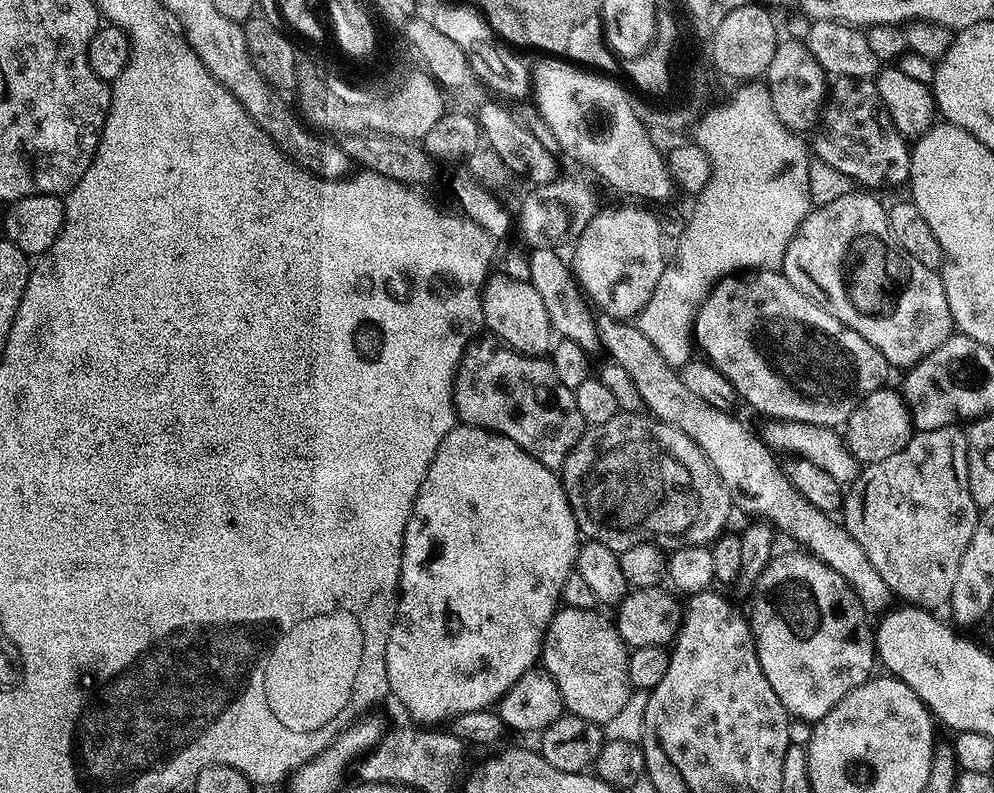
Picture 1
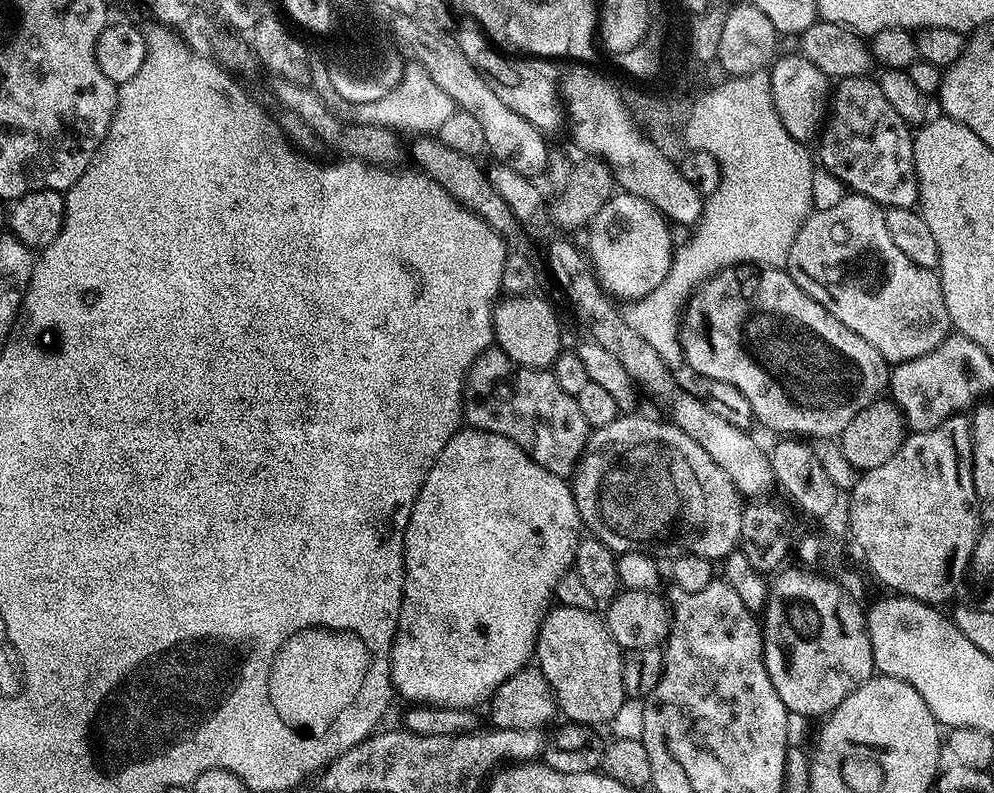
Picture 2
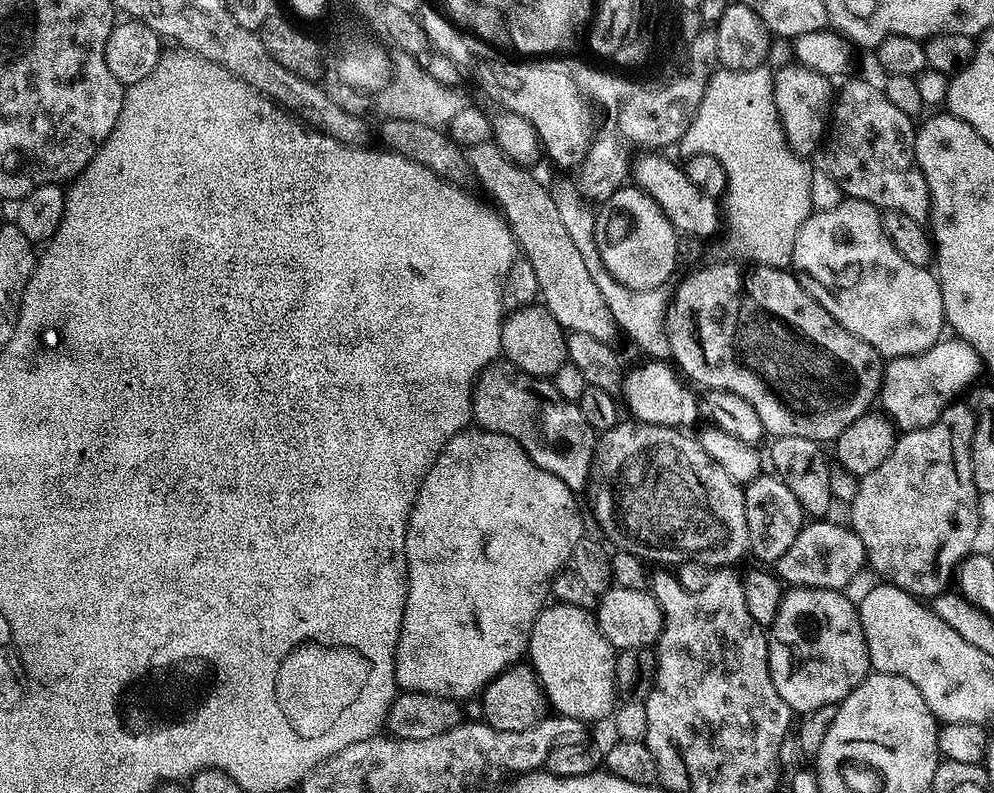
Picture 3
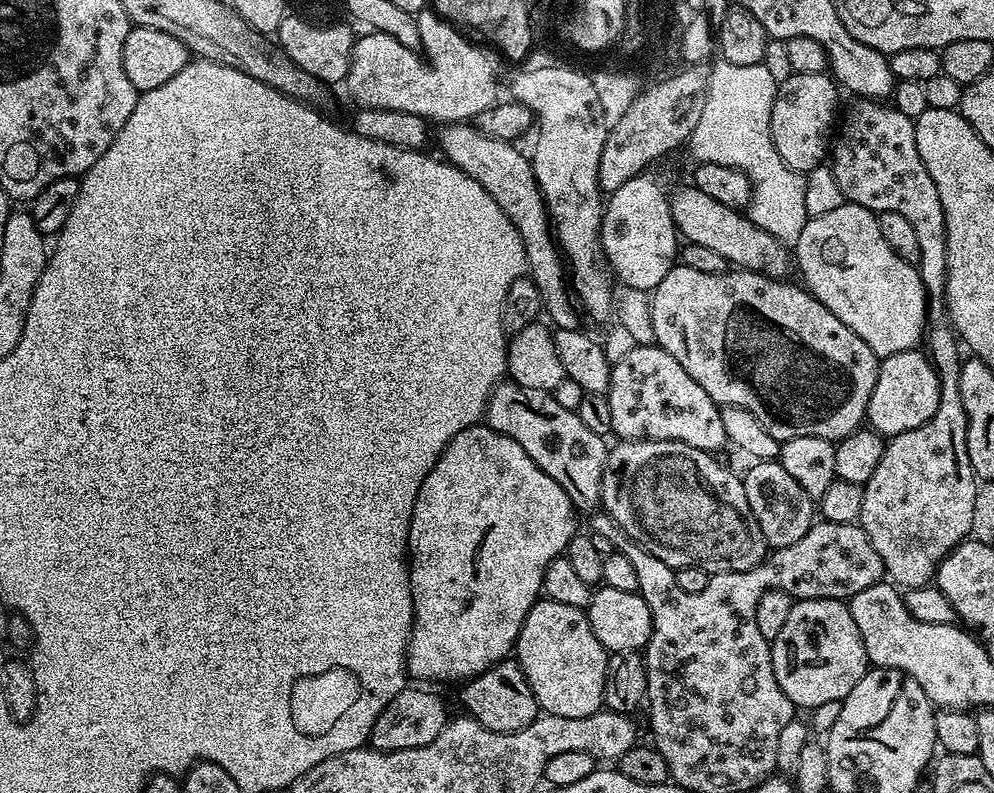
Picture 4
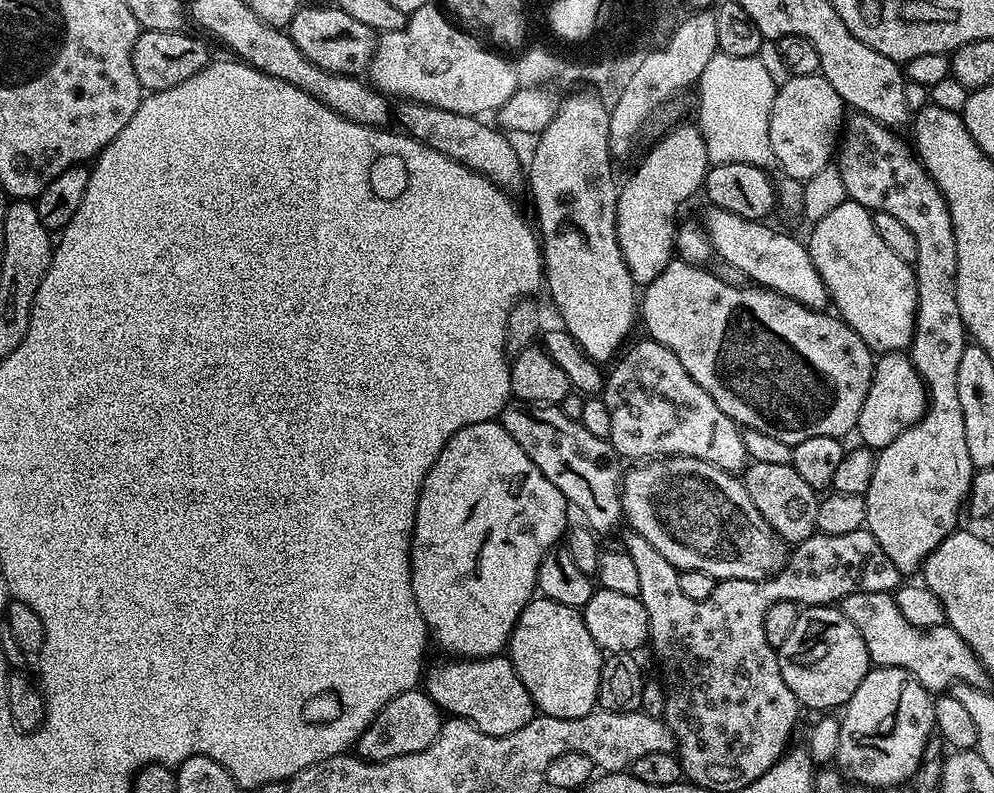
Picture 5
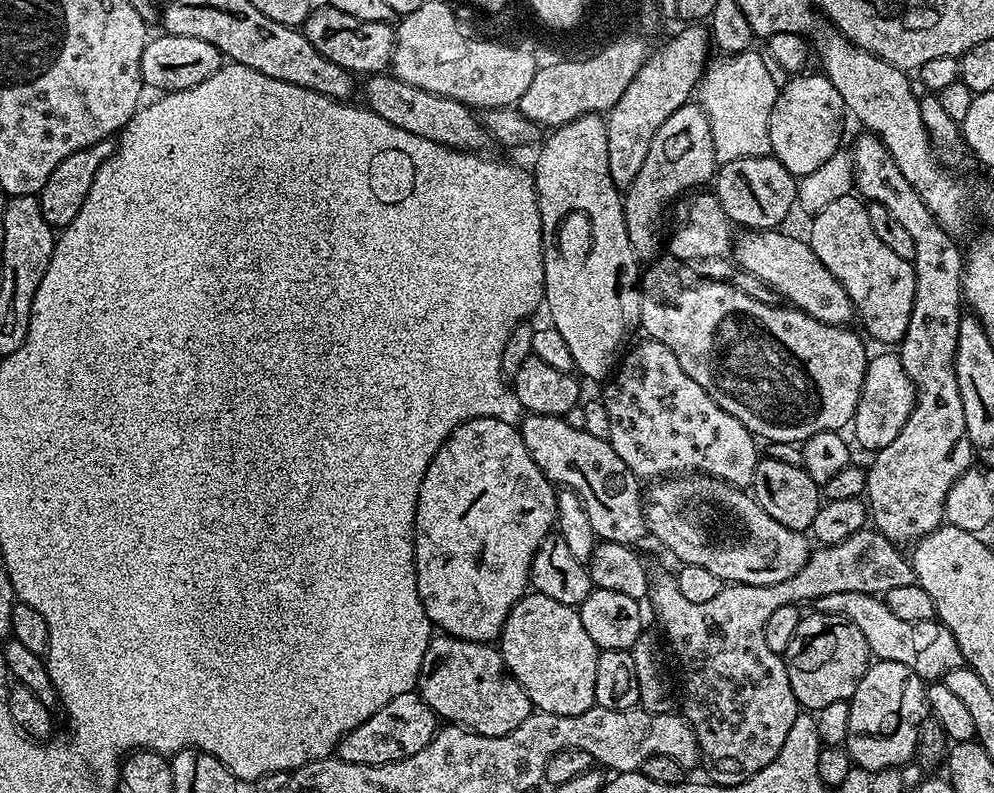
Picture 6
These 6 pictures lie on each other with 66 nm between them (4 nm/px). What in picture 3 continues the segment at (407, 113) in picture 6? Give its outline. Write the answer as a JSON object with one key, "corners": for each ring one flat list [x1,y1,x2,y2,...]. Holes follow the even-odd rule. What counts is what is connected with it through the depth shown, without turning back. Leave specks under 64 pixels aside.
{"corners":[[495,142,474,144,467,149,466,161,469,173,489,192,512,236,516,240,519,255,534,268,539,292,539,303,556,319,565,333,591,334,599,340,611,341,618,329,606,306,606,298,586,271,585,263,574,246,573,239,562,226,561,215,549,189,539,184,529,169,515,164]]}

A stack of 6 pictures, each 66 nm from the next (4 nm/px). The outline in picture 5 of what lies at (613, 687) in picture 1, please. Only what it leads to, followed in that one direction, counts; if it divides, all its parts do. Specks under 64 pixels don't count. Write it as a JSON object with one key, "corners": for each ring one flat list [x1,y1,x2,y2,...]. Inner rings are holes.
{"corners":[[533,598,514,626,506,655,543,715,582,718,597,707,605,657,594,638,590,638,590,630,586,630,586,622,577,609,562,606,562,602]]}

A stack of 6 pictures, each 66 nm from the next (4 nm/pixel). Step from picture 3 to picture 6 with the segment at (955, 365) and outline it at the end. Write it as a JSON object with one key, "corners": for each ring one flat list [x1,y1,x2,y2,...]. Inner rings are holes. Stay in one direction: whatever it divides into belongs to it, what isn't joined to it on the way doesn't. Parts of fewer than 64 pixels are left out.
{"corners":[[880,350,866,366,866,378,862,382,862,394,858,398,856,413,850,421,850,432,864,448,879,450,890,446,898,438,898,430,906,426,906,418,916,405,916,391,902,366,899,355,892,350]]}

